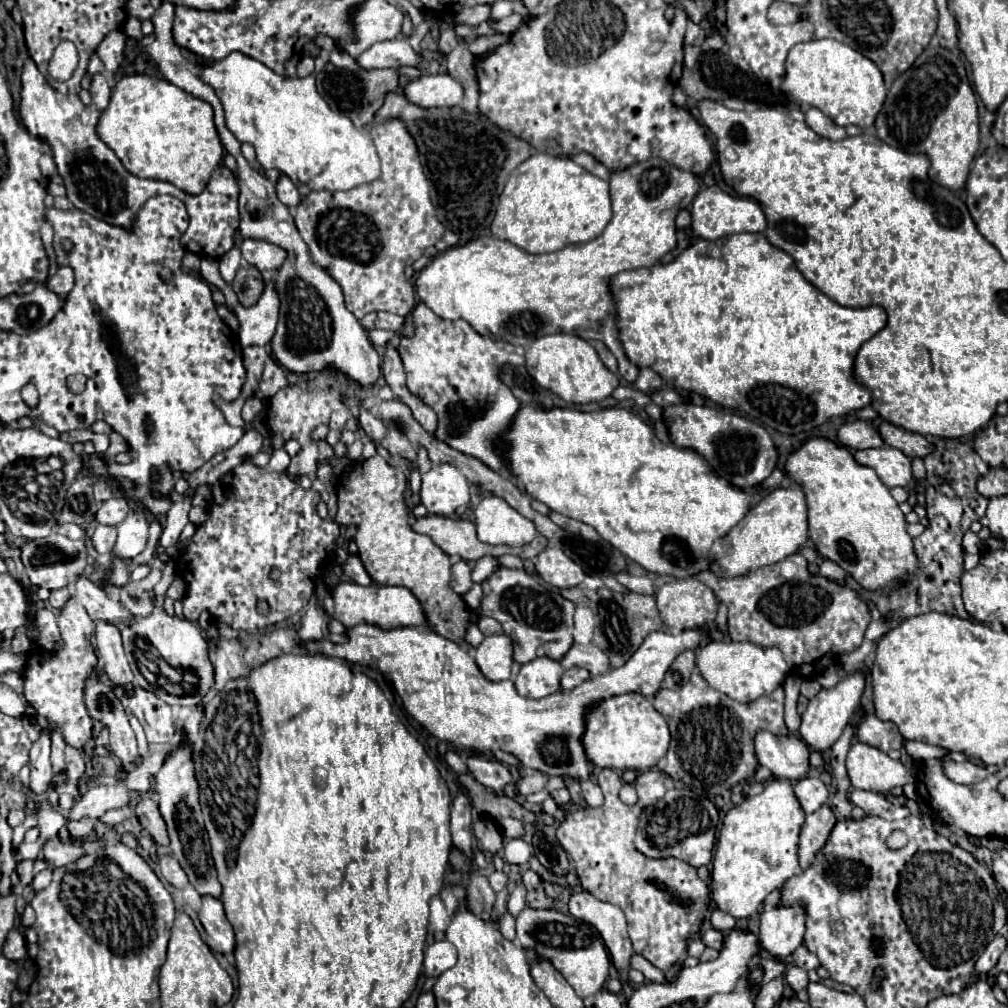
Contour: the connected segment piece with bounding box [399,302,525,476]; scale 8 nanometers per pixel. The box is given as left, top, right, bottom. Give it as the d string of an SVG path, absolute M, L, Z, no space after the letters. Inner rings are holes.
M423 302L415 306L413 322L417 332L413 338L401 340L399 354L405 366L407 384L439 416L433 432L435 438L453 450L487 464L491 470L509 476L509 464L499 450L499 436L511 426L519 402L503 384L499 370L503 364L523 364L523 348L505 340L481 336L465 320L443 320Z

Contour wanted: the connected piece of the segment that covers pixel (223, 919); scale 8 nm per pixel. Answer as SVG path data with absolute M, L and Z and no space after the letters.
M205 898L203 908L199 912L199 920L207 934L207 944L214 953L233 954L235 950L235 934L229 924L223 906L215 898Z

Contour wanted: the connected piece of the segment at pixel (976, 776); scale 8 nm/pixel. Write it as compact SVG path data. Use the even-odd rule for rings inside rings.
M943 758L941 764L943 764L943 774L951 782L957 782L957 784L975 784L987 776L987 770L977 768L975 764L959 764L949 758ZM967 766L971 766L971 768L967 768Z

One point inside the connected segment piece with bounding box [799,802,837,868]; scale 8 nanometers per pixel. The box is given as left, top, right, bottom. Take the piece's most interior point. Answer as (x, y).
(816, 831)

